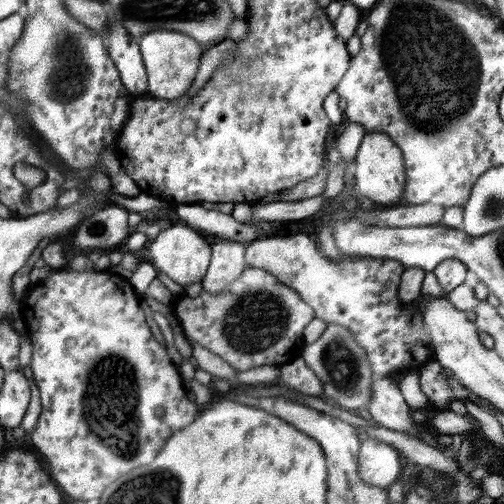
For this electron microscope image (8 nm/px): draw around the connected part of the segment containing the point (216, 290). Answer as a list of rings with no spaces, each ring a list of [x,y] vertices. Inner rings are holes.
[[[221,241],[211,246],[211,261],[202,278],[202,287],[210,295],[220,295],[240,277],[247,267],[246,245],[234,241]]]

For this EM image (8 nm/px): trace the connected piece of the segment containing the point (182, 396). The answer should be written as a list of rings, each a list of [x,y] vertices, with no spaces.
[[[62,265],[50,275],[46,282],[30,284],[23,299],[19,302],[27,326],[28,337],[32,340],[33,349],[30,368],[42,401],[42,413],[40,413],[36,427],[29,433],[27,445],[38,450],[46,458],[46,462],[49,462],[50,476],[68,500],[70,498],[74,498],[74,500],[100,498],[102,492],[106,490],[106,486],[110,486],[114,480],[118,480],[120,476],[128,474],[134,468],[150,464],[154,460],[154,456],[160,452],[160,448],[164,446],[164,442],[174,432],[182,430],[184,426],[190,426],[194,422],[194,418],[198,416],[196,404],[190,402],[188,396],[186,396],[186,390],[182,390],[182,380],[180,380],[177,366],[173,363],[169,353],[166,352],[166,348],[162,344],[158,344],[150,334],[150,327],[146,324],[140,298],[132,290],[128,279],[117,273],[112,273],[110,270],[81,272]]]

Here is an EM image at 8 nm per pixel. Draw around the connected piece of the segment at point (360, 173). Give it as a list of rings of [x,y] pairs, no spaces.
[[[366,131],[357,150],[353,175],[355,186],[350,194],[369,198],[376,206],[396,206],[403,202],[403,190],[407,179],[404,157],[398,145],[387,134]]]

